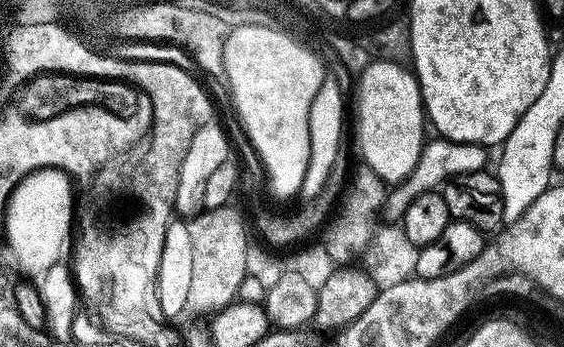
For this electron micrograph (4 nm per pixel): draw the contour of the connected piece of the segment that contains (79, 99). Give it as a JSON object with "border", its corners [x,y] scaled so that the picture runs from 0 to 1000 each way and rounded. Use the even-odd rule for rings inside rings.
{"border":[[[78,207],[67,219],[69,245],[57,245],[50,233],[30,268],[34,314],[41,323],[35,329],[57,349],[94,343],[94,331],[108,331],[124,314],[147,314],[154,303],[170,303],[211,337],[234,337],[250,308],[246,259],[216,228],[199,228],[190,216],[135,219],[106,207]]]}

